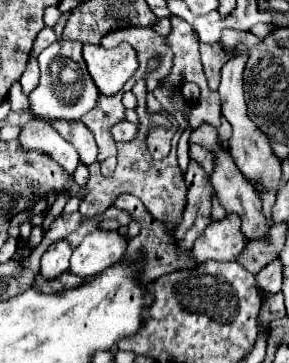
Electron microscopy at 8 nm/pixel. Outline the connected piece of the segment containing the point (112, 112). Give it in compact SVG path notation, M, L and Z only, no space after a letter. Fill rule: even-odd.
M121 94L117 96L101 96L97 108L87 112L83 116L83 124L93 132L97 146L99 146L99 156L97 162L103 162L105 158L115 154L115 140L109 136L109 128L117 122L121 122L125 116L125 108L121 104Z

